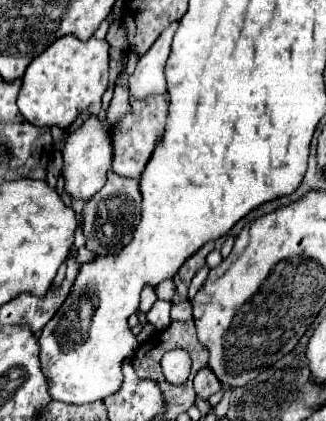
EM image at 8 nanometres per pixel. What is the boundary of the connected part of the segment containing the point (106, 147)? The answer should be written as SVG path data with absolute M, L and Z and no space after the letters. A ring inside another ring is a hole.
M119 75L115 83L113 100L109 104L107 110L107 118L99 120L99 118L87 118L83 122L83 126L79 126L77 130L73 130L65 142L63 148L63 180L65 180L65 192L71 198L77 200L89 200L95 192L99 192L99 188L103 188L105 178L107 178L107 170L111 168L111 124L123 116L129 108L129 93L125 89L125 85L119 84Z

